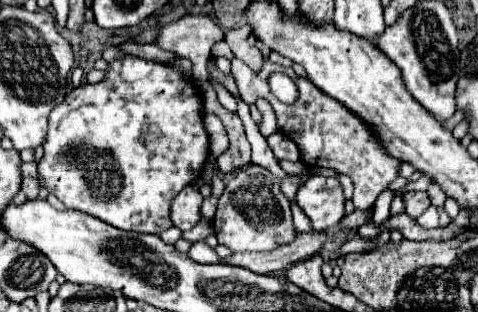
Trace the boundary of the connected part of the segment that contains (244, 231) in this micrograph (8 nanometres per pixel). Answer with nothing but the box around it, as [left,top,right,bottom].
[212,164,296,252]

